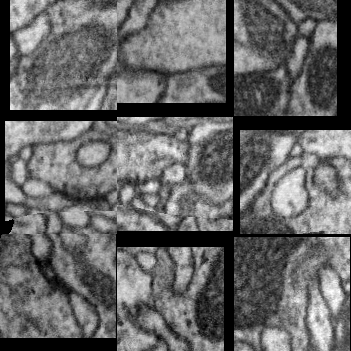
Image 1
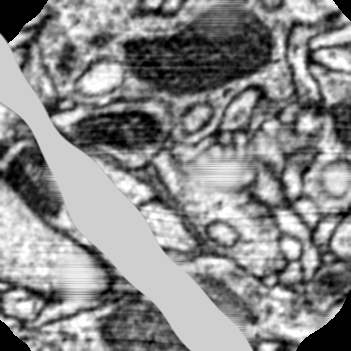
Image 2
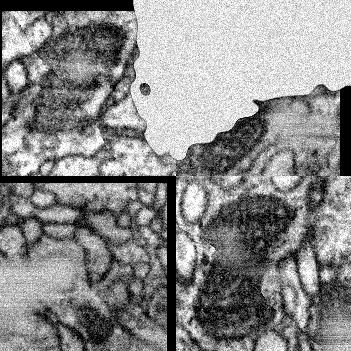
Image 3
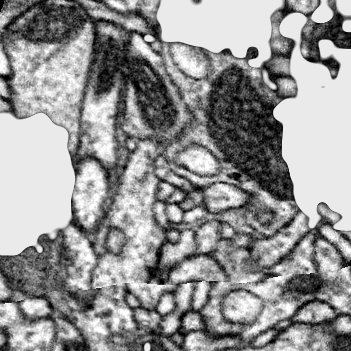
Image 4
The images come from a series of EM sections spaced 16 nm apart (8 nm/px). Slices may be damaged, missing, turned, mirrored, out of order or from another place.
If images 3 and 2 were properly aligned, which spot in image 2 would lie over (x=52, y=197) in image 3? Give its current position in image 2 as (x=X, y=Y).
(x=283, y=242)

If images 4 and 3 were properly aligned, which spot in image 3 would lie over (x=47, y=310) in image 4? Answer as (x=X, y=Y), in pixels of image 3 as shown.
(x=15, y=88)

